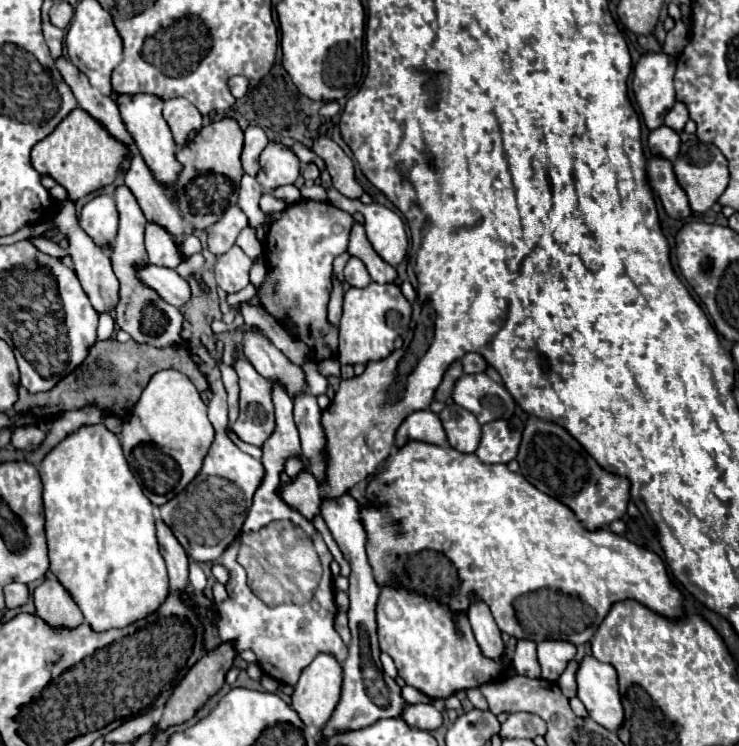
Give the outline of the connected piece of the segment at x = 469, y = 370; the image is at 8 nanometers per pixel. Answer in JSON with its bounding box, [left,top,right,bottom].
[462,353,488,375]

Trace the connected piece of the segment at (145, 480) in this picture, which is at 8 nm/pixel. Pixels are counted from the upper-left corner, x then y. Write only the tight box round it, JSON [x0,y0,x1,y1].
[120,369,214,507]

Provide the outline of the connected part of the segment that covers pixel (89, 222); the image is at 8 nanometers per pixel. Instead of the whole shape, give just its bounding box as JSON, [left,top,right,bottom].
[80,195,118,247]

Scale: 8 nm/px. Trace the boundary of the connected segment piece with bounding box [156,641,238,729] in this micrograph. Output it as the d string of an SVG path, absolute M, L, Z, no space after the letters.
M226 641L226 643L220 643L216 649L210 649L184 677L184 681L180 681L180 685L176 685L176 689L172 689L172 697L170 701L166 703L166 711L160 719L160 723L156 725L158 729L166 729L168 725L176 725L176 723L184 723L186 719L190 719L196 709L200 709L204 705L204 701L208 697L212 697L226 681L226 673L228 669L234 665L234 659L236 659L238 651L236 651L236 645L232 641Z

